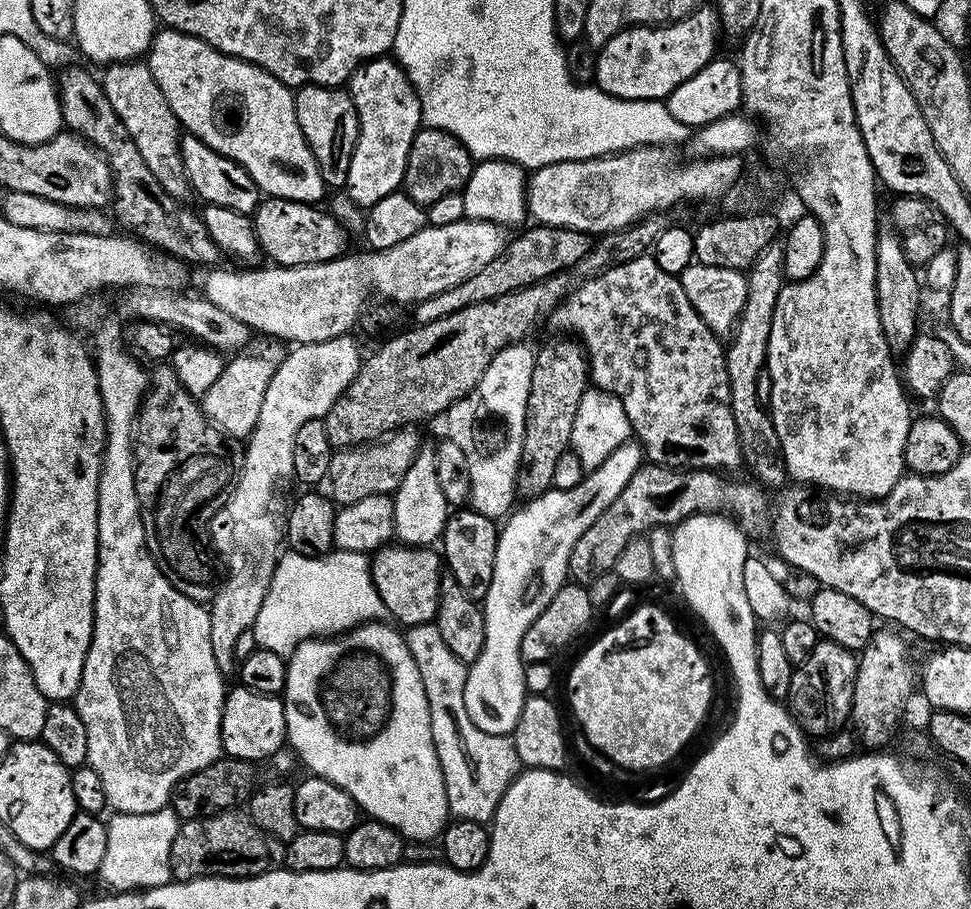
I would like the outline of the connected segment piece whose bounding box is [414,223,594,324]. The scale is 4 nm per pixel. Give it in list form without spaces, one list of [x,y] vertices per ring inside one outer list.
[[[539,223],[532,227],[534,228],[528,228],[525,232],[518,233],[513,240],[511,237],[505,243],[504,249],[498,254],[498,258],[494,258],[494,262],[489,262],[487,266],[482,266],[482,270],[478,270],[478,274],[470,274],[470,278],[466,278],[466,282],[458,282],[458,286],[450,286],[450,290],[442,290],[442,294],[434,294],[430,298],[419,301],[414,308],[414,311],[416,311],[415,323],[429,324],[430,322],[438,322],[438,318],[446,318],[446,314],[454,314],[466,306],[474,306],[478,302],[490,302],[494,298],[502,298],[502,294],[510,294],[514,290],[522,290],[526,286],[542,282],[554,274],[566,272],[568,269],[573,268],[592,249],[594,243],[591,235],[578,230]]]

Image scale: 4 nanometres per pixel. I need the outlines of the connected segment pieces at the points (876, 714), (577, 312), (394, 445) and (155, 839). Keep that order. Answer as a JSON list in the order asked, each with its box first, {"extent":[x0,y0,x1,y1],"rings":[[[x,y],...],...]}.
[{"extent":[851,626,914,750],"rings":[[[884,626],[884,629],[873,631],[866,647],[861,648],[856,661],[856,681],[852,699],[851,727],[857,741],[865,744],[865,749],[880,750],[892,740],[892,735],[900,726],[900,719],[908,708],[908,699],[914,692],[914,668],[908,657],[908,644],[899,631]]]},{"extent":[547,254,744,470],"rings":[[[645,254],[630,262],[614,264],[610,268],[605,268],[598,275],[592,276],[589,280],[583,280],[550,313],[547,323],[553,324],[560,331],[557,333],[571,334],[583,345],[583,349],[587,353],[588,375],[591,383],[622,402],[622,406],[626,410],[626,417],[629,418],[629,424],[632,427],[631,435],[642,445],[645,457],[651,463],[670,466],[671,468],[710,468],[713,470],[741,467],[744,455],[738,440],[738,426],[734,424],[734,414],[730,410],[730,386],[728,385],[726,358],[724,357],[725,345],[722,343],[721,337],[712,332],[710,326],[702,320],[697,310],[690,304],[690,299],[686,298],[686,291],[682,288],[679,276],[666,274],[666,270],[662,270],[662,266],[658,266],[658,262],[652,255]]]},{"extent":[326,426,422,506],"rings":[[[412,426],[398,428],[371,444],[333,451],[326,481],[327,495],[337,505],[343,506],[361,498],[374,498],[374,494],[386,496],[394,493],[421,450],[422,441],[416,432],[419,431]]]},{"extent":[97,806,180,891],"rings":[[[169,806],[161,808],[150,814],[126,814],[125,812],[113,813],[107,821],[107,842],[105,857],[102,858],[102,866],[97,872],[101,879],[111,891],[139,891],[146,888],[157,888],[158,886],[171,883],[172,871],[170,870],[170,846],[180,828],[179,816]]]}]

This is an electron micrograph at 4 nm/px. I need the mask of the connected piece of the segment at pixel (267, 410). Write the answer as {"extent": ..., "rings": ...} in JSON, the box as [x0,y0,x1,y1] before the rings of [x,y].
{"extent":[208,335,363,673],"rings":[[[353,335],[339,336],[338,338],[328,339],[326,342],[299,344],[291,349],[292,353],[285,355],[280,363],[276,365],[276,373],[270,378],[270,382],[266,386],[266,398],[262,398],[262,414],[258,414],[258,426],[252,431],[251,436],[246,441],[246,447],[242,452],[242,467],[239,469],[236,477],[236,483],[231,492],[228,493],[228,501],[225,502],[220,509],[214,514],[212,523],[210,525],[210,544],[213,549],[224,559],[224,568],[228,573],[223,573],[222,579],[219,581],[218,587],[215,589],[214,595],[210,601],[208,608],[208,617],[210,618],[210,647],[214,650],[214,662],[218,662],[221,672],[231,673],[232,668],[237,667],[238,661],[234,654],[234,646],[238,643],[238,637],[241,634],[246,634],[252,630],[252,623],[254,618],[258,618],[258,610],[262,606],[262,598],[266,598],[266,590],[272,581],[272,575],[276,569],[276,562],[282,552],[282,541],[286,536],[286,500],[280,497],[280,483],[284,479],[289,479],[292,476],[292,467],[294,466],[294,434],[298,434],[298,429],[306,422],[311,420],[319,420],[326,415],[330,410],[330,406],[334,406],[334,402],[344,393],[346,386],[350,386],[350,382],[354,382],[357,377],[358,370],[363,364],[363,354],[360,354],[360,348],[357,342],[353,339]]]}

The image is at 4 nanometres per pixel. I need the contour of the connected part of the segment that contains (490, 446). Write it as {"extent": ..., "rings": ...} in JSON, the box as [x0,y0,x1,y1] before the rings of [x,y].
{"extent":[444,342,536,518],"rings":[[[521,342],[498,350],[479,379],[478,386],[452,404],[444,418],[446,438],[466,454],[471,480],[471,511],[484,516],[504,518],[514,508],[512,496],[517,495],[516,475],[522,458],[526,406],[536,360],[536,352],[528,346]]]}

